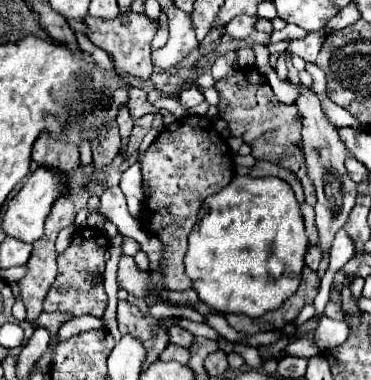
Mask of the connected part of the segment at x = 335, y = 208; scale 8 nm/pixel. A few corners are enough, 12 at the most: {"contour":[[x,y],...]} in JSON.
{"contour":[[301,87],[303,141],[317,191],[317,247],[329,253],[355,205],[347,147]]}

